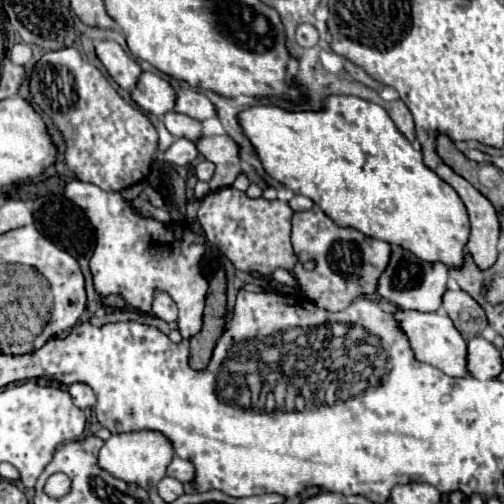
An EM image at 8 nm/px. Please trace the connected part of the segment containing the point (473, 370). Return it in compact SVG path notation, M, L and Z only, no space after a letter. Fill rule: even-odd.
M473 337L467 341L467 373L475 379L495 379L501 373L503 361L499 351L483 337Z

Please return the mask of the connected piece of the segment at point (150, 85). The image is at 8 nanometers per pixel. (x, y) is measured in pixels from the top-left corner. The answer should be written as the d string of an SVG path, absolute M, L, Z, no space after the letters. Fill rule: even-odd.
M143 71L137 85L131 89L131 99L141 107L141 111L151 115L163 115L173 109L173 87L155 73Z

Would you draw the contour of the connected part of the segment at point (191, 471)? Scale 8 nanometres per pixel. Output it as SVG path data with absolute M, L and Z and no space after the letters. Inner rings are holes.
M175 455L173 461L167 467L167 475L173 477L173 479L179 479L181 483L189 483L195 475L195 467L187 459L181 459L181 457Z

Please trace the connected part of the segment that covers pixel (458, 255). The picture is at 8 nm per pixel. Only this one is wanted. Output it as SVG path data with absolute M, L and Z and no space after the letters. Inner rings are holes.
M329 95L323 101L323 109L319 109L319 111L287 111L283 107L277 107L277 105L253 105L249 109L243 109L237 115L237 121L241 125L243 135L253 145L253 149L255 149L255 153L257 153L263 169L265 169L265 173L271 179L275 179L281 185L285 185L287 189L291 189L293 193L309 197L339 227L353 227L353 229L357 229L361 233L365 233L367 237L381 239L381 241L387 241L387 243L393 243L393 245L401 245L407 251L413 251L419 259L425 259L425 261L431 261L431 263L433 261L441 261L441 263L451 265L451 267L459 267L463 263L463 247L465 247L467 237L469 237L469 217L467 217L467 211L465 211L465 205L463 205L461 197L455 193L453 187L449 187L429 167L423 165L421 151L415 151L411 147L411 143L399 133L399 129L395 127L391 117L385 113L385 109L379 107L377 103L371 103L371 101L365 101L365 99L359 99L359 97L349 97L349 95Z

